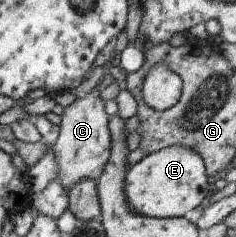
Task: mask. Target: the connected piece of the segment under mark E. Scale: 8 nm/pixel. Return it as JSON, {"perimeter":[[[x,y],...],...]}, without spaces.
{"perimeter":[[[171,145],[144,156],[130,167],[123,177],[123,193],[127,207],[137,215],[157,219],[189,217],[210,195],[207,178],[203,161],[193,149]]]}

